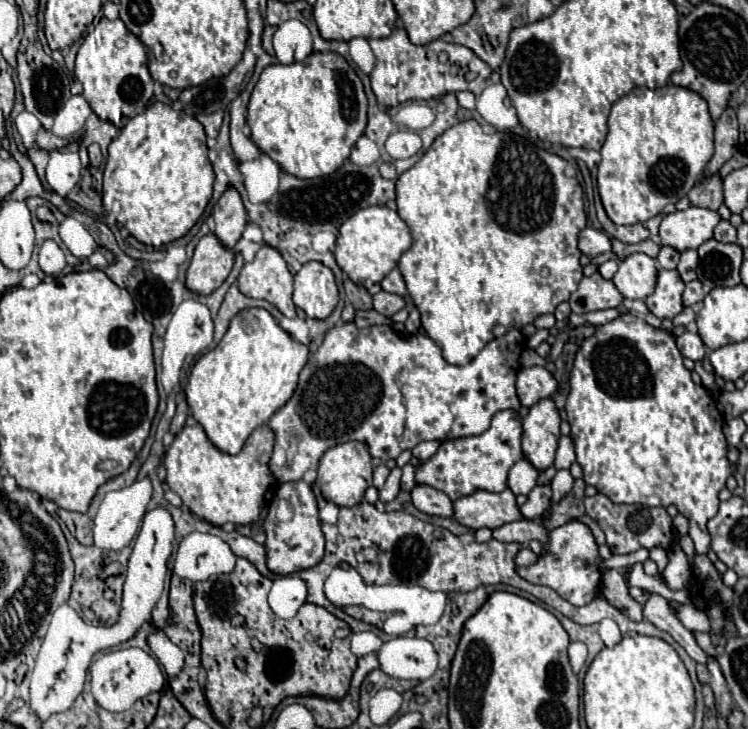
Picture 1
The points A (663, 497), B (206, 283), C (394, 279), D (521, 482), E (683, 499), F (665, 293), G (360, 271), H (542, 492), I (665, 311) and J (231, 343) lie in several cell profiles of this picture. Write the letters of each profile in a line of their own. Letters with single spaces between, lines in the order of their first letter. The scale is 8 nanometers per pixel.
A E
B
C
D
F I
G
H
J

